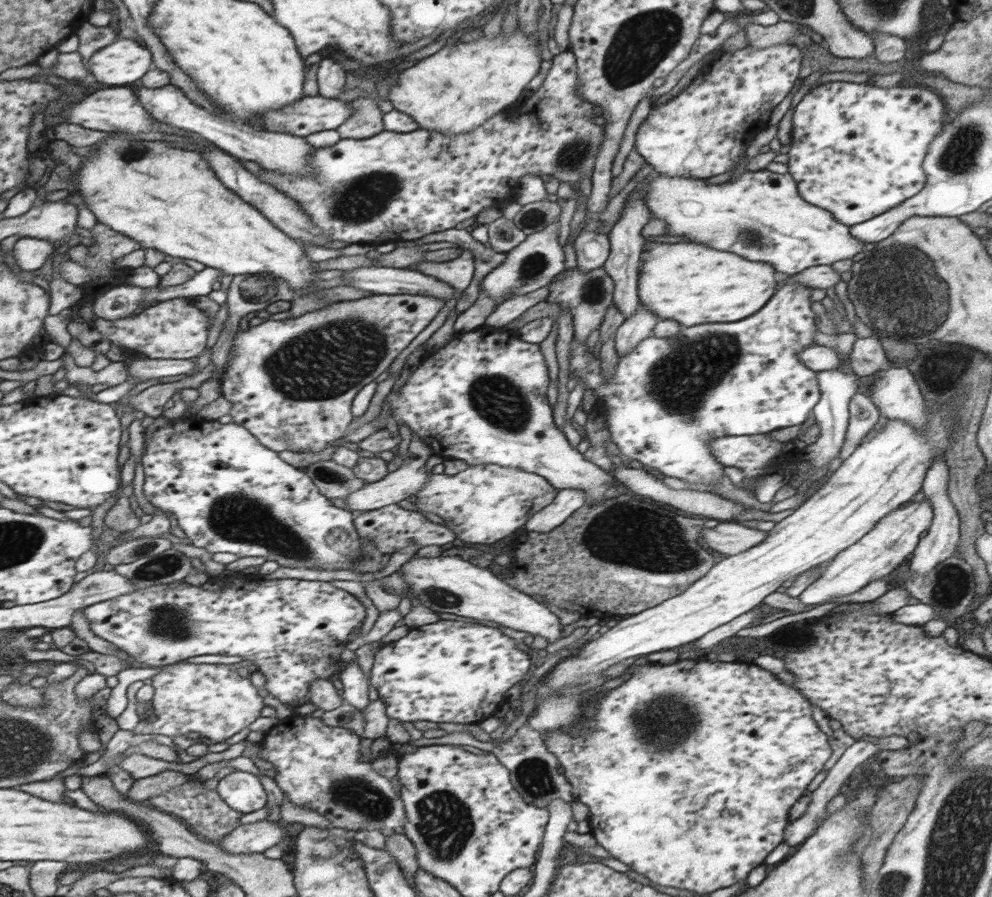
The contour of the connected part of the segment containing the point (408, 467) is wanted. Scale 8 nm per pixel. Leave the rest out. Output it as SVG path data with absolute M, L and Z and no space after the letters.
M412 435L408 457L400 462L400 468L396 472L388 473L382 480L378 480L378 482L366 483L360 489L352 491L350 495L344 498L344 506L346 506L347 511L351 509L354 513L357 513L376 510L396 504L400 500L406 500L412 495L416 496L416 493L422 489L422 485L428 481L428 475L430 475L425 470L425 465L427 461L434 459L431 448L422 444L418 438L417 435Z

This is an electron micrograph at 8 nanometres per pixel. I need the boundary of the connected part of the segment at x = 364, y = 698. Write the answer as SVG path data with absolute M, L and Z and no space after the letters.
M356 660L346 663L340 673L339 679L342 682L344 702L355 706L363 713L371 702L368 699L368 676L360 671Z

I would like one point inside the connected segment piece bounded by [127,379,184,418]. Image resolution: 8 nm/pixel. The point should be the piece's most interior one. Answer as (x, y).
(152, 401)

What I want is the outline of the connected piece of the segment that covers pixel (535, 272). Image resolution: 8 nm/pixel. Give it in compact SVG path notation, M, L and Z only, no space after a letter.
M554 220L544 230L527 235L526 240L516 245L506 256L506 260L489 272L482 280L481 288L497 303L504 302L514 296L534 292L546 286L565 270L564 250L559 243L561 222Z

